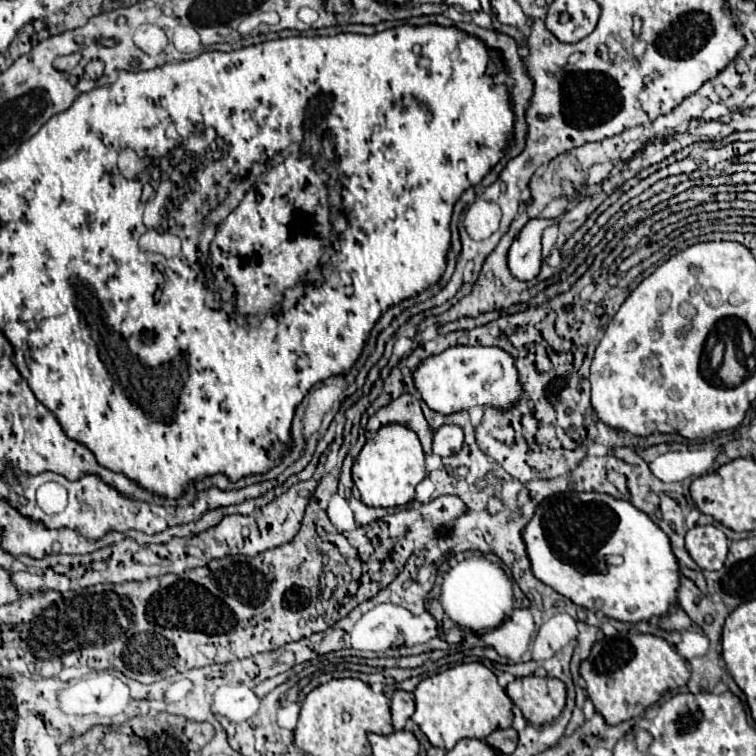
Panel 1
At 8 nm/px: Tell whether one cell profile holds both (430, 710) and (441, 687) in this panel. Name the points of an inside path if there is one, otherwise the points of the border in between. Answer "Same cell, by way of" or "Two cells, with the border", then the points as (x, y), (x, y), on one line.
Same cell, by way of (445, 704)

